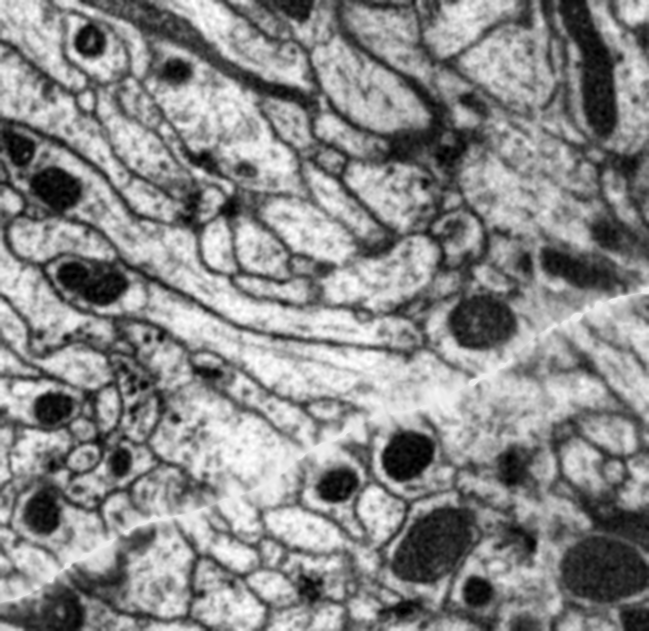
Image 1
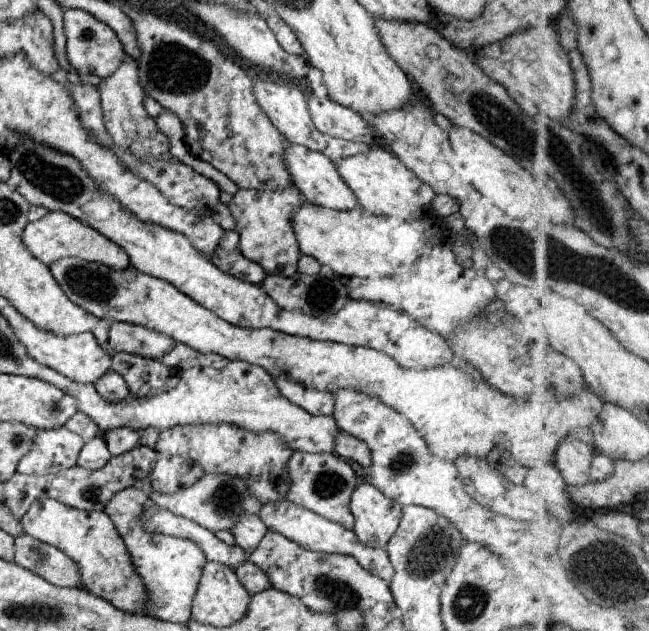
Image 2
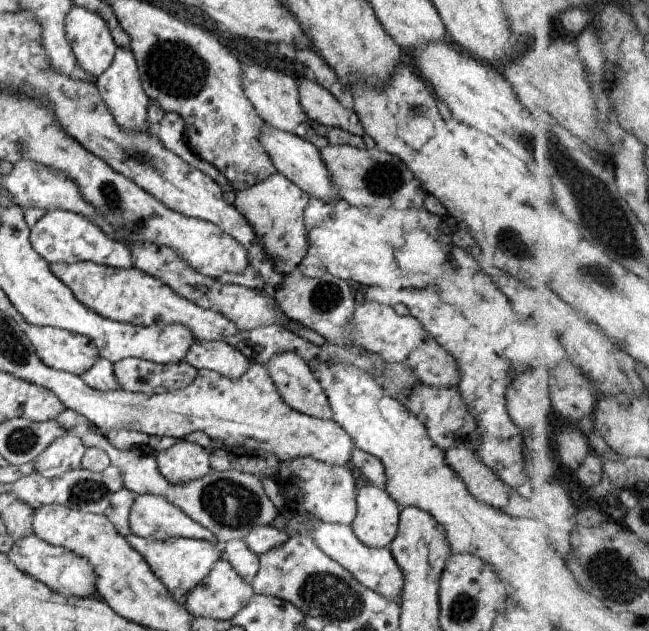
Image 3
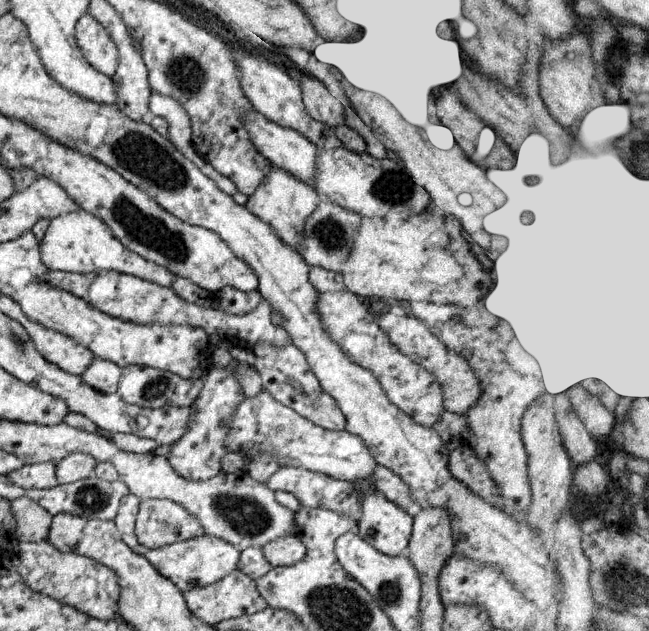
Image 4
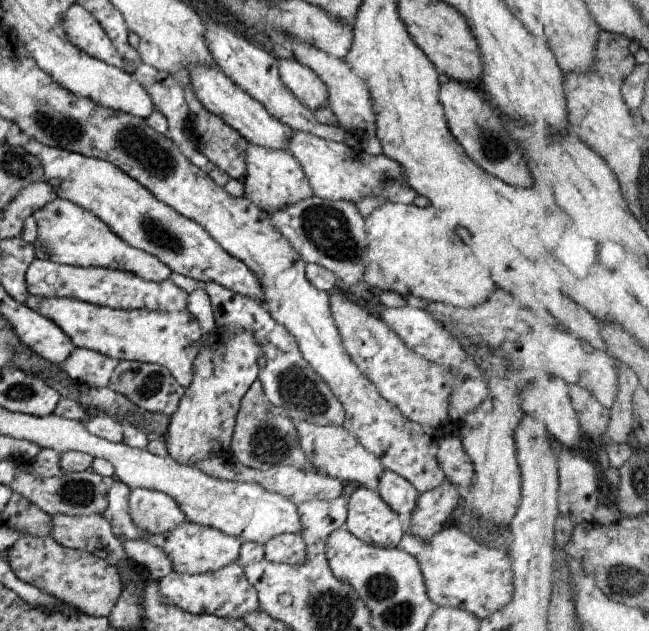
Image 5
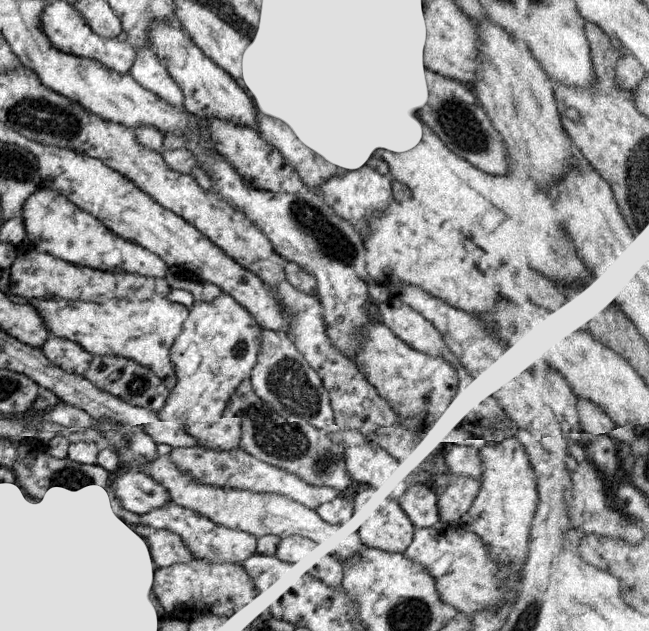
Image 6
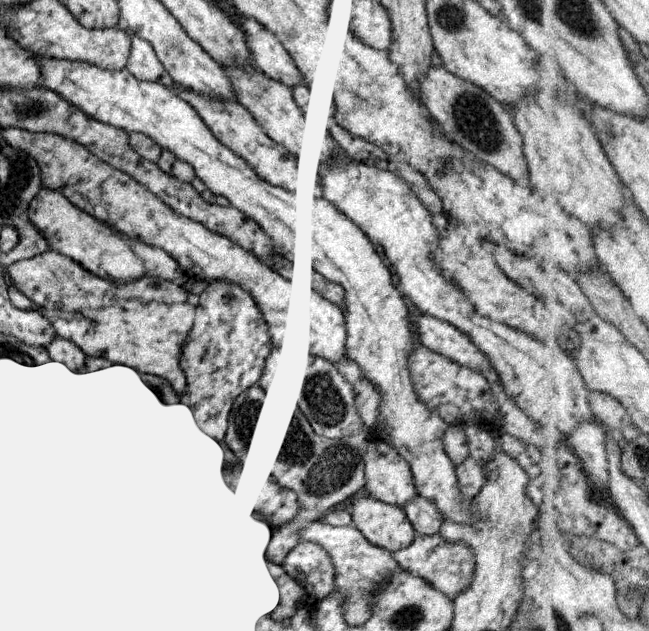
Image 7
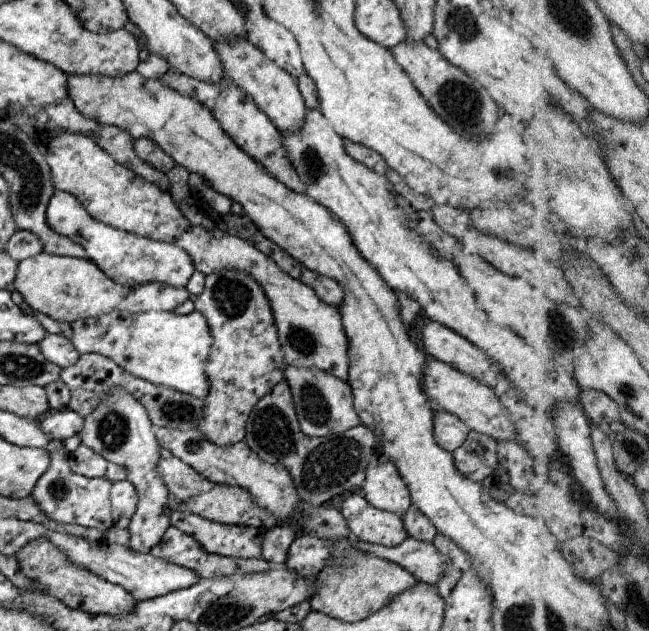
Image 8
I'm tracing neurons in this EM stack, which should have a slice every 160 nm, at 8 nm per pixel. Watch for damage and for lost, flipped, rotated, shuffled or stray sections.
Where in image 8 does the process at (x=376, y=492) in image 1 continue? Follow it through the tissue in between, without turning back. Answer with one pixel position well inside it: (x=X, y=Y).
(x=367, y=524)

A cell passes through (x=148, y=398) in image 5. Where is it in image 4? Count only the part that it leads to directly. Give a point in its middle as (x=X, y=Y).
(x=151, y=389)

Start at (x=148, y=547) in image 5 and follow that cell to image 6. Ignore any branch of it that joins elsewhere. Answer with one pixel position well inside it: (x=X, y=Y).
(x=166, y=549)

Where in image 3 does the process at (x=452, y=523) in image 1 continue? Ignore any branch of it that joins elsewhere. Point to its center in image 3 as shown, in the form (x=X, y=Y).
(x=421, y=549)

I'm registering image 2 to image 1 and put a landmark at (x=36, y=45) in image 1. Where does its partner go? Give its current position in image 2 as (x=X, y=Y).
(x=40, y=43)

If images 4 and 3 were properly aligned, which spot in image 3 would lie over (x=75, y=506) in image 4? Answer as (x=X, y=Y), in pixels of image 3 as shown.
(x=67, y=499)

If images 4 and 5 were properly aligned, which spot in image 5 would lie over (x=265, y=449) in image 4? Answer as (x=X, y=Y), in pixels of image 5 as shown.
(x=257, y=442)

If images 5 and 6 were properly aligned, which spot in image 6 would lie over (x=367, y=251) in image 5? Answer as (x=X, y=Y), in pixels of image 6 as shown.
(x=350, y=246)

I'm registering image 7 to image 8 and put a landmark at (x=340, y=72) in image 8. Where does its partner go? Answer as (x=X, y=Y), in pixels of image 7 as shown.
(x=347, y=74)

